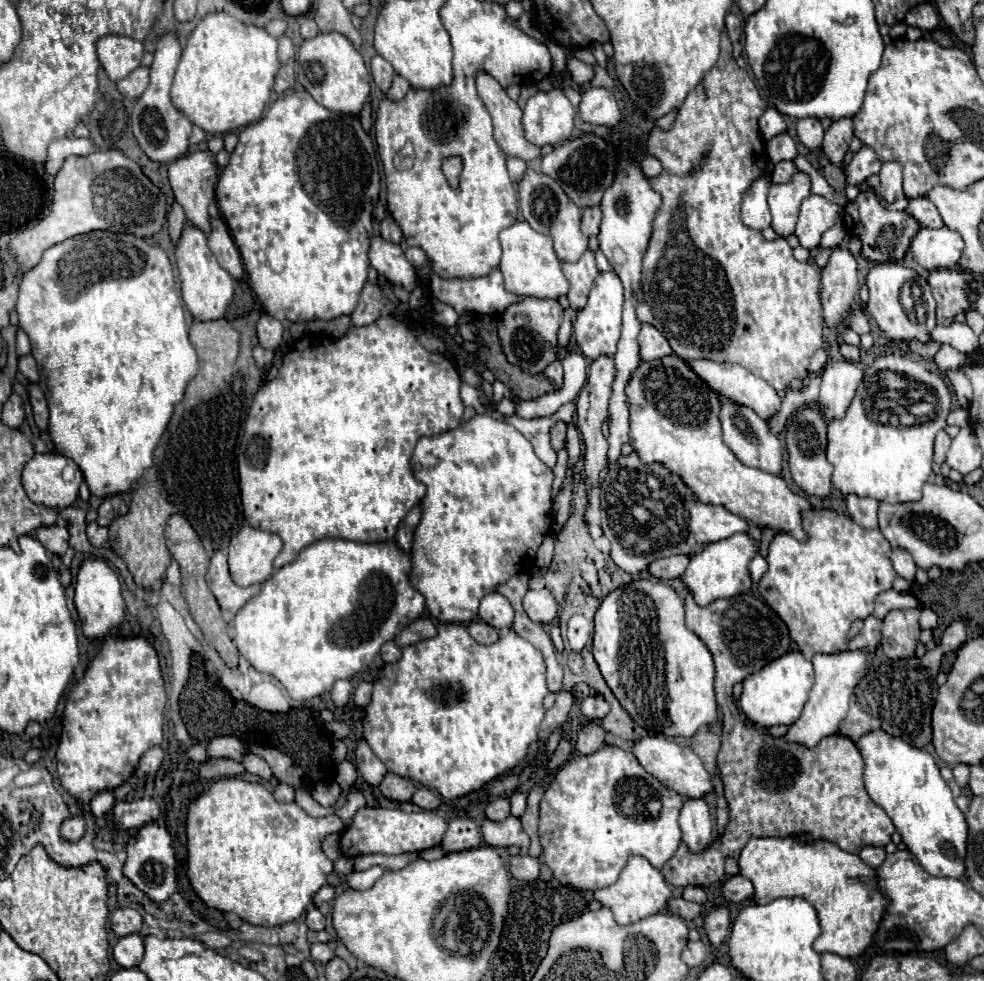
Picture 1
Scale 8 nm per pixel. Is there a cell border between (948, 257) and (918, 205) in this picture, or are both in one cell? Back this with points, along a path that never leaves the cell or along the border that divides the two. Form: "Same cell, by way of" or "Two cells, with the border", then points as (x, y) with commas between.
Two cells, with the border (921, 227), (938, 229), (943, 228), (945, 225)

